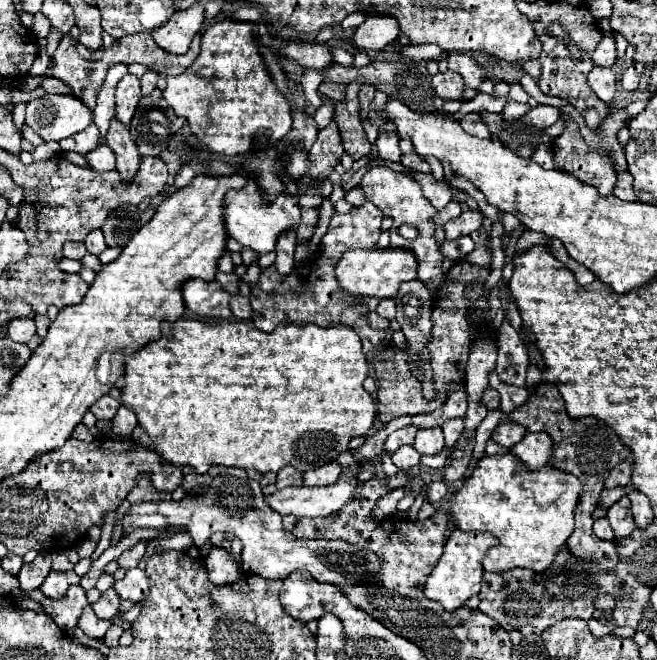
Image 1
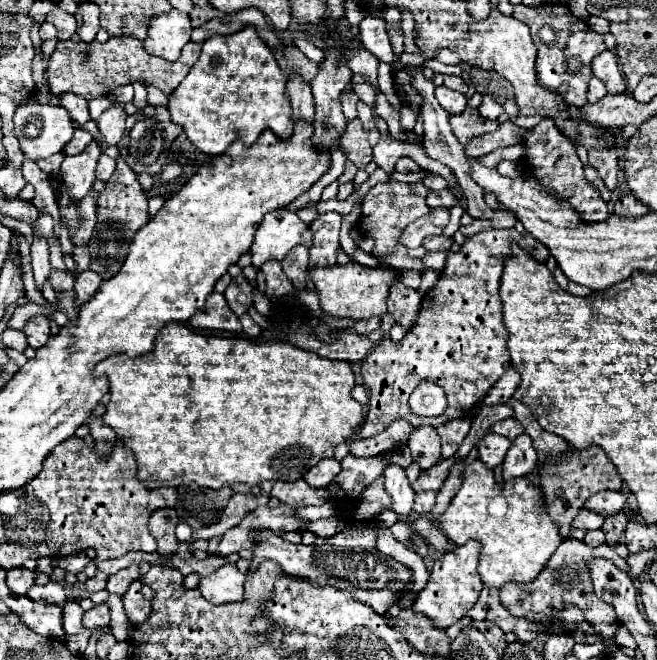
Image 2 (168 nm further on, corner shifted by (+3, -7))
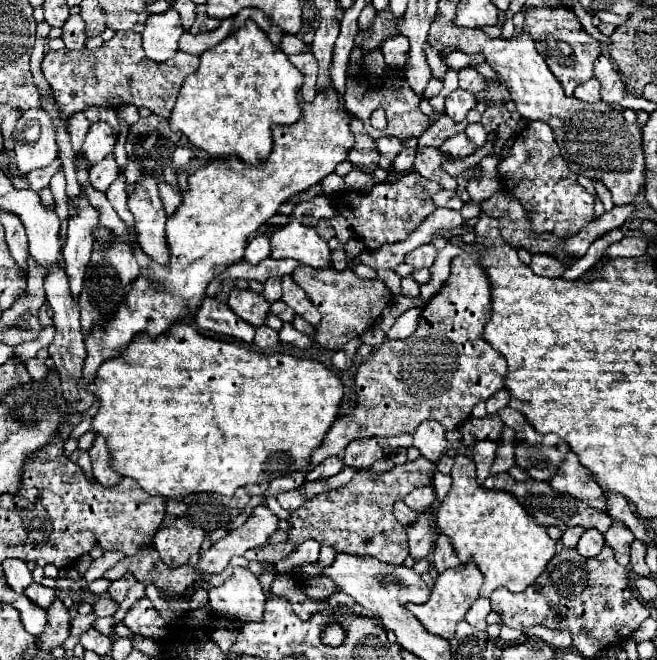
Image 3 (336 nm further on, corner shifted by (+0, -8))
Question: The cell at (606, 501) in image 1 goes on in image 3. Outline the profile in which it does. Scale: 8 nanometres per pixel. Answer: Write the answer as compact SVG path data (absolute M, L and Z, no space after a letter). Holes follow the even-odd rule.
M571 527L571 529L567 529L567 531L563 533L563 537L561 537L561 541L563 541L563 547L565 547L565 549L571 549L571 547L575 547L575 545L579 543L581 535L583 535L583 529L581 529L581 527Z

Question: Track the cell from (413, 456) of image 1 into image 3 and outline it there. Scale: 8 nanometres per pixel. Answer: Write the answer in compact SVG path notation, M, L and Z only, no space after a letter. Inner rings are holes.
M395 503L395 509L393 509L393 513L395 513L395 517L397 517L397 521L401 523L401 525L413 525L415 521L417 521L417 517L419 517L419 513L415 513L413 509L409 509L405 503Z

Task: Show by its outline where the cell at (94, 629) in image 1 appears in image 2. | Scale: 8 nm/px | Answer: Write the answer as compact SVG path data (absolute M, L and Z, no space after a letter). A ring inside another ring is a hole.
M66 602L64 604L64 632L66 634L80 634L84 628L82 624L84 610L80 608L78 602Z

